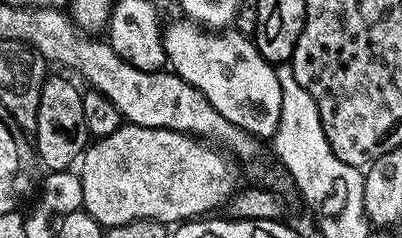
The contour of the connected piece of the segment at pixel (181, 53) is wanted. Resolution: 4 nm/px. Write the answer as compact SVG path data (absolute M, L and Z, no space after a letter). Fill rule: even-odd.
M180 19L173 26L164 30L165 59L168 68L183 78L191 87L195 87L235 127L247 131L258 139L272 138L279 127L279 107L283 103L283 95L279 91L277 70L269 60L257 49L252 40L249 41L241 33L225 33L229 31L210 31L187 19Z

